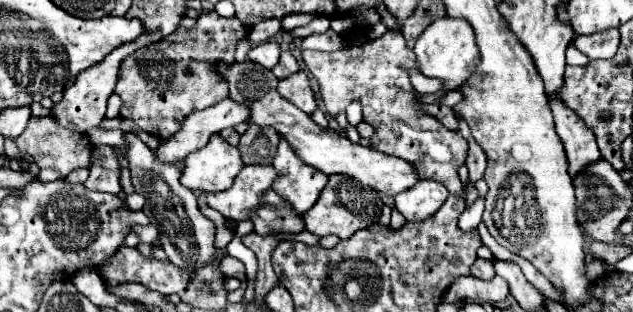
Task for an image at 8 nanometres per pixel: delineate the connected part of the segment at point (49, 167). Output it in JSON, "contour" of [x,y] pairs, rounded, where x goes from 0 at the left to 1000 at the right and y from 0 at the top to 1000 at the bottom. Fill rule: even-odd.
{"contour":[[[51,372],[35,436],[28,436],[25,462],[35,494],[51,506],[63,532],[60,577],[66,583],[104,571],[120,538],[142,538],[145,519],[145,455],[139,449],[139,436],[111,410],[98,410],[92,385],[85,385],[85,372]]]}

